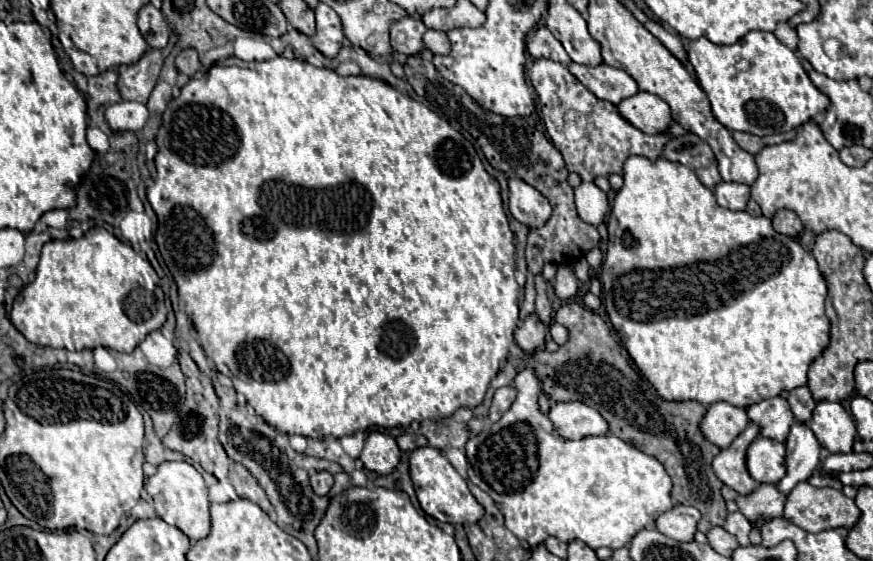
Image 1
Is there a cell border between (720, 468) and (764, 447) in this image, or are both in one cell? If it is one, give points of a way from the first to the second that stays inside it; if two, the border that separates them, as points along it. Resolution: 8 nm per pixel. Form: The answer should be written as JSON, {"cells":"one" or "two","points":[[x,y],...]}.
{"cells":"two","points":[[758,485],[757,482],[750,476],[750,473],[746,468],[745,453],[748,449],[748,446],[759,435]]}

